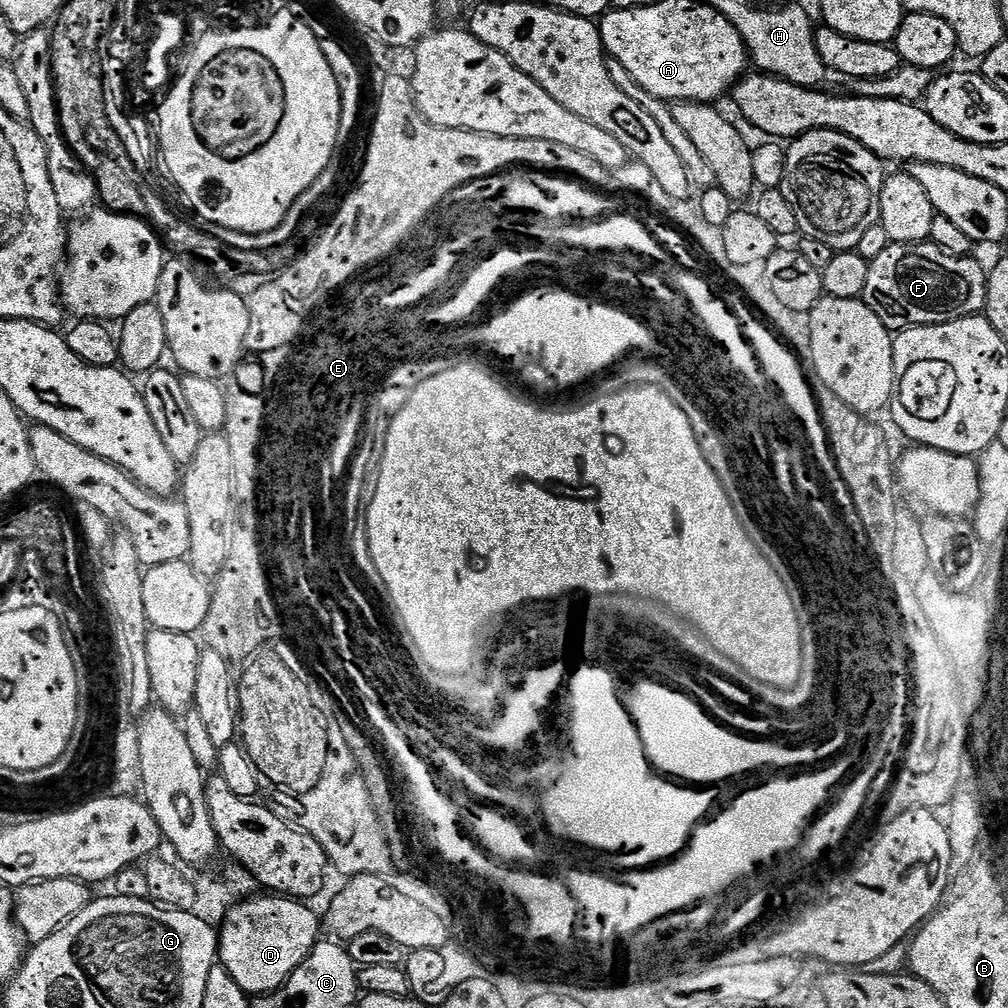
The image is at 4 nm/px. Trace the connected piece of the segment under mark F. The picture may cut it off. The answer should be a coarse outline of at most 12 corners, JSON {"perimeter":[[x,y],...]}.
{"perimeter":[[889,243],[862,299],[889,330],[979,316],[988,272]]}

